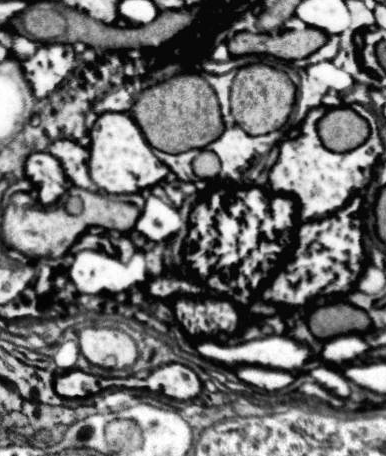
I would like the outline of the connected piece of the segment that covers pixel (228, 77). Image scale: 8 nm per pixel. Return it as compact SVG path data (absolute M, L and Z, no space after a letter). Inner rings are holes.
M201 71L199 75L211 85L215 95L219 97L219 103L229 103L229 89L231 89L231 81L235 77L235 71L229 71L225 75L211 75L211 73Z

